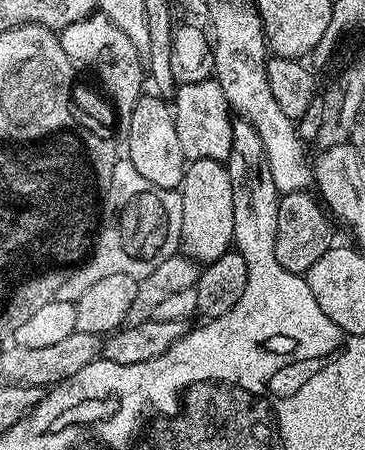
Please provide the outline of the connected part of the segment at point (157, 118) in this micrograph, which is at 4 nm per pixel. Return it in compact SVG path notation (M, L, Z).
M159 95L148 96L141 96L134 111L130 111L130 119L126 122L128 129L126 160L134 167L138 167L139 173L149 183L154 183L154 187L179 190L184 178L186 158L182 151L182 143L178 143L176 118L173 117L169 102L165 98Z

